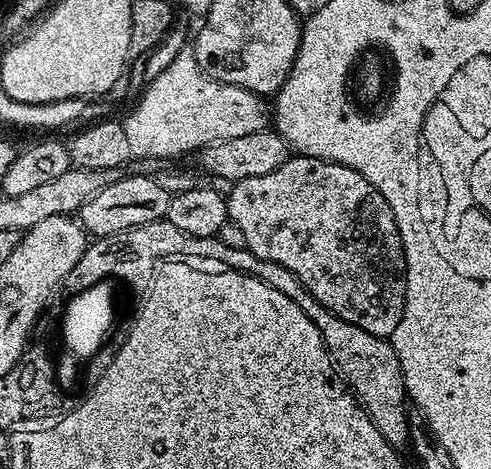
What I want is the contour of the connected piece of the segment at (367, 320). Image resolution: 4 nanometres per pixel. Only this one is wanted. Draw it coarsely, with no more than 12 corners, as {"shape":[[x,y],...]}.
{"shape":[[295,153],[227,218],[325,309],[387,339],[407,262],[389,201]]}

